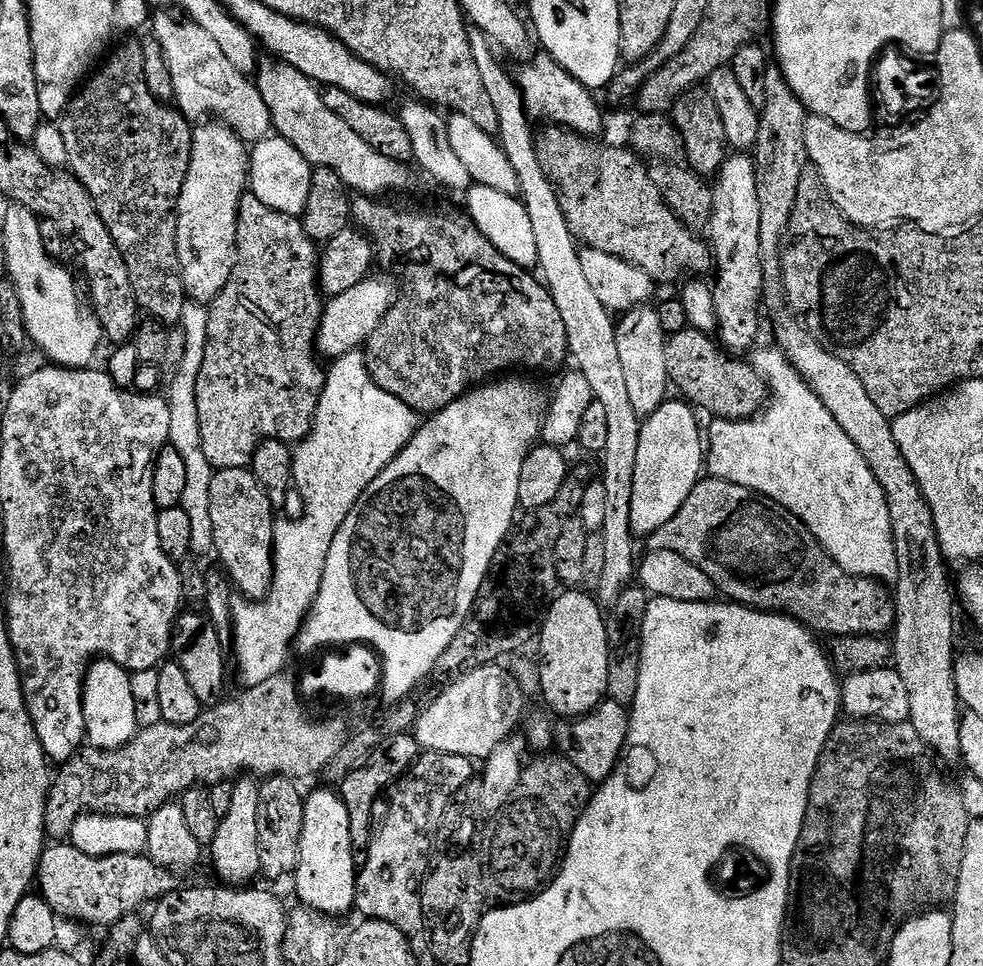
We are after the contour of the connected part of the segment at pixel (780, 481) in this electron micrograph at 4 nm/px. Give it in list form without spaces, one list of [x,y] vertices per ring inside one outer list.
[[[775,346],[759,348],[760,347],[757,347],[755,351],[751,353],[751,356],[753,356],[750,356],[750,363],[752,367],[768,381],[770,395],[767,405],[759,414],[750,416],[746,420],[721,420],[716,418],[711,421],[713,424],[710,425],[709,428],[707,425],[707,475],[718,480],[734,482],[738,486],[746,486],[751,492],[755,492],[756,495],[763,496],[765,500],[784,508],[790,514],[794,514],[808,527],[808,532],[814,534],[816,541],[828,552],[828,557],[834,562],[838,562],[838,566],[842,566],[842,570],[846,570],[850,574],[861,576],[867,580],[878,580],[881,582],[895,581],[896,575],[898,574],[898,554],[894,550],[894,534],[892,533],[892,523],[890,522],[890,510],[886,502],[886,494],[882,490],[882,486],[878,486],[878,478],[874,478],[870,466],[866,466],[866,458],[862,458],[858,446],[854,446],[854,442],[850,442],[850,438],[846,438],[846,430],[842,430],[842,426],[838,426],[838,422],[834,420],[834,414],[830,414],[830,410],[822,404],[822,398],[818,398],[818,394],[816,394],[812,387],[800,377],[798,370],[786,359],[784,353]]]

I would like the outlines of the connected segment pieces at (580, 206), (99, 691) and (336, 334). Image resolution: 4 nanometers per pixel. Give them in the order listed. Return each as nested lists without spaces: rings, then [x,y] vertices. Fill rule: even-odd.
[[[559,126],[545,127],[544,133],[539,133],[536,141],[536,153],[538,154],[538,162],[542,166],[542,170],[546,174],[546,178],[550,183],[555,185],[556,194],[560,197],[560,205],[562,206],[562,214],[566,214],[566,222],[570,226],[572,235],[576,237],[581,245],[593,248],[594,250],[602,250],[606,254],[610,254],[614,258],[622,258],[626,262],[636,264],[646,274],[652,276],[653,281],[660,282],[664,280],[676,280],[683,272],[692,272],[688,274],[704,274],[700,272],[711,273],[714,268],[714,257],[709,241],[704,240],[703,235],[697,234],[693,229],[687,228],[685,224],[677,218],[674,210],[670,210],[670,206],[666,206],[666,202],[662,198],[662,194],[658,190],[658,186],[654,186],[649,169],[646,167],[645,161],[637,156],[635,152],[624,148],[599,148],[597,141],[592,138],[585,138],[576,135],[575,132],[569,132],[568,129]]]
[[[97,658],[88,666],[84,679],[84,721],[88,727],[86,740],[93,748],[121,748],[129,744],[138,731],[138,714],[134,702],[138,699],[130,691],[133,677],[112,660]]]
[[[369,278],[358,282],[358,286],[346,290],[346,294],[331,297],[325,303],[316,335],[316,347],[324,358],[344,356],[347,352],[363,349],[398,299],[398,284],[392,280]],[[328,356],[328,357],[327,357]]]

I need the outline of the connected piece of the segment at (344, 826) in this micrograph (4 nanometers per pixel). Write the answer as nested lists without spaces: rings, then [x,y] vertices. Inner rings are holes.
[[[328,786],[308,792],[304,801],[300,864],[295,870],[296,896],[305,908],[313,908],[328,916],[343,917],[356,907],[358,856],[350,838],[350,810],[339,794]]]

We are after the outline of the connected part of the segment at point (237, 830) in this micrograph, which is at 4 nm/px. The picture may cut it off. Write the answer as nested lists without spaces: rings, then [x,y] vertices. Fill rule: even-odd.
[[[244,774],[232,784],[234,795],[230,801],[230,814],[219,817],[217,834],[210,845],[212,864],[228,886],[248,886],[255,876],[261,875],[258,854],[258,806],[260,805],[260,784],[251,775]]]

